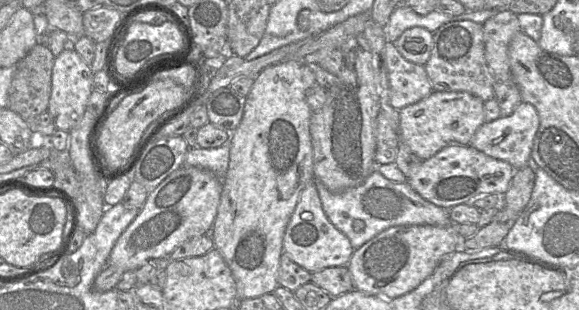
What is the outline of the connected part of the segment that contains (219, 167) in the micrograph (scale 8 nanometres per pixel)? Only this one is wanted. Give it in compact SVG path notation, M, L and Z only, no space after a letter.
M230 140L218 148L190 148L184 163L204 168L222 179L227 173L229 161Z

